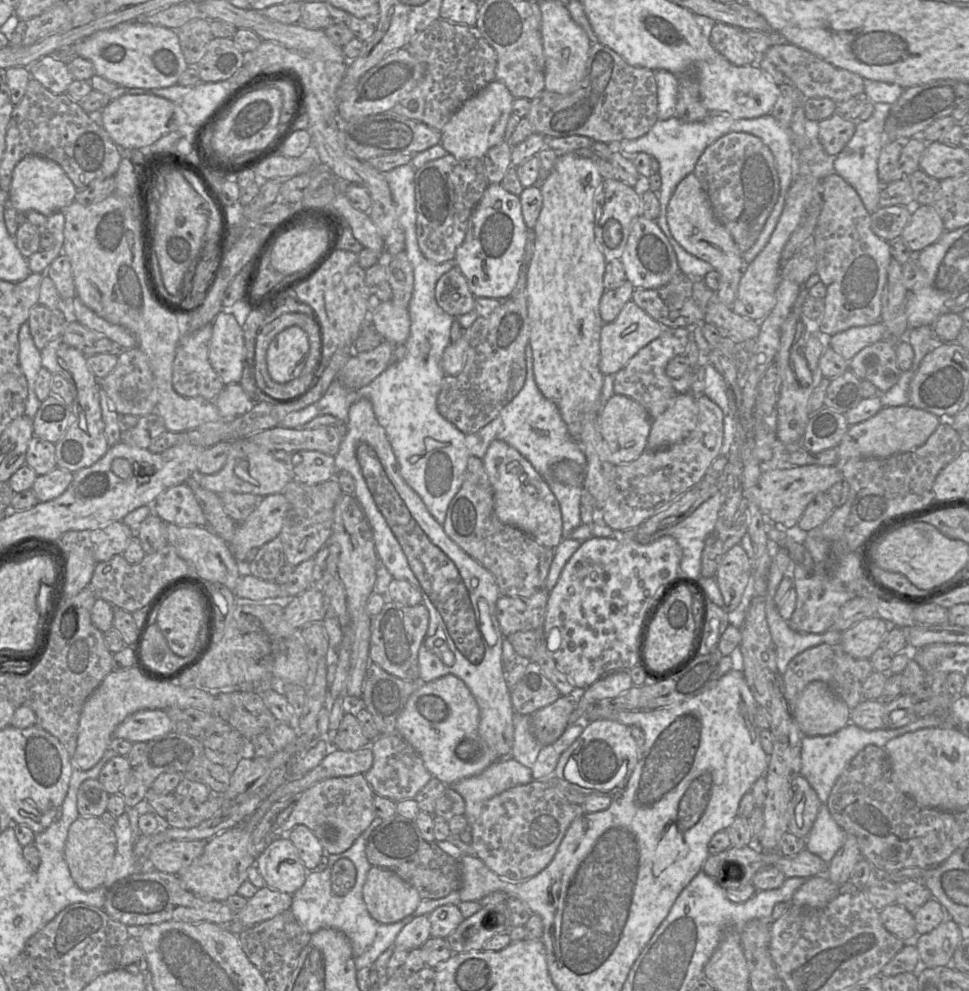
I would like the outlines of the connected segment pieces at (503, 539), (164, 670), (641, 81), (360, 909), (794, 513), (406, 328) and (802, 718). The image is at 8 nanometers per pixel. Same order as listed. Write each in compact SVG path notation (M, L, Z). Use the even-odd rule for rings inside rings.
M469 457L464 481L449 503L442 527L454 543L492 573L500 595L527 599L544 587L554 549L538 544L519 528L499 521L494 513L493 490L480 458Z
M158 625L150 626L145 632L140 652L141 663L144 668L159 675L169 674L182 663L188 661L194 654L192 652L186 657L179 657L174 654Z
M599 42L593 43L589 49L584 78L577 90L562 95L544 89L530 100L530 110L526 117L534 133L543 136L581 135L603 143L637 139L645 135L658 121L657 85L654 71L632 66L611 48Z
M376 816L368 828L356 839L348 850L339 854L330 854L326 868L320 872L309 872L303 886L292 895L290 911L297 922L310 934L322 928L330 928L342 932L349 939L357 970L373 965L385 950L394 946L398 933L415 917L429 915L435 908L445 904L455 904L458 906L461 902L459 891L453 891L448 896L440 899L421 899L417 909L411 915L396 923L390 924L378 922L369 914L362 892L367 873L371 868L371 864L368 862L366 856L366 845L369 835L382 821L382 818ZM340 858L350 859L357 871L354 886L344 896L336 895L332 891L331 886L331 870L334 863Z
M807 464L762 472L756 485L749 489L743 489L745 507L746 502L754 502L768 521L775 525L781 525L783 528L791 528L797 525L811 500L817 494L827 492L841 478L840 465Z
M392 300L381 302L374 312L370 312L368 322L384 341L394 345L405 344L410 335L411 319L408 308L395 305Z
M821 681L809 683L793 707L803 736L827 736L850 722L850 709Z

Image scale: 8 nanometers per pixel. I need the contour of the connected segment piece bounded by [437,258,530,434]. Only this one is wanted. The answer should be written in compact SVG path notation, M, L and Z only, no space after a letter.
M523 258L523 263L521 265L521 269L520 269L520 275L519 275L519 279L516 283L516 286L515 288L513 289L512 293L509 295L509 297L507 298L494 298L494 299L498 299L500 300L501 304L498 308L496 308L489 316L487 317L481 317L479 316L475 322L472 324L472 326L465 330L466 331L466 340L468 341L468 350L467 350L467 353L466 353L466 357L465 357L465 366L463 368L463 370L456 376L445 376L445 378L443 379L443 382L442 382L442 387L441 387L441 390L440 390L440 393L438 395L438 398L437 398L437 408L438 408L438 411L439 413L446 419L448 420L449 422L451 422L453 425L455 425L460 431L462 431L463 433L465 434L473 434L473 433L476 433L478 432L481 428L483 428L484 426L486 426L488 423L490 423L498 414L499 412L501 411L501 409L503 407L505 407L509 402L511 402L514 397L517 396L517 394L520 392L520 390L522 389L522 387L524 386L524 383L525 383L525 379L526 379L526 373L527 373L527 369L526 369L526 356L525 356L525 349L526 349L526 346L528 345L529 343L529 337L530 337L530 322L529 322L529 317L528 317L528 306L527 306L527 297L526 297L526 287L527 287L527 264L524 263L524 258Z

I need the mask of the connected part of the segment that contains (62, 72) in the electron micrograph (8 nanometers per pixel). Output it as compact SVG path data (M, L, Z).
M45 56L28 67L31 78L54 94L63 94L74 78L65 60Z

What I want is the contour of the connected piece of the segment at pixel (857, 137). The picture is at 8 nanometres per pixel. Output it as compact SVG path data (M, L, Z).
M874 103L874 113L867 121L856 121L856 130L849 141L850 150L845 157L836 158L833 162L835 173L849 183L860 196L866 210L873 214L879 209L879 199L882 183L878 177L878 158L882 148L887 143L884 124L890 113L892 105L887 103Z

